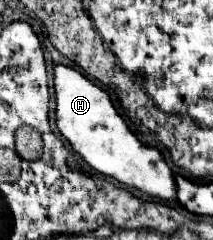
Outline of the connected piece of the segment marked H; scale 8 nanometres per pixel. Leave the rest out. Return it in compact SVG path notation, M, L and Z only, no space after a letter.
M57 64L53 68L55 84L55 122L65 140L73 146L83 160L97 172L115 178L117 182L137 188L149 196L163 200L175 200L175 180L173 170L167 166L163 154L157 148L149 148L139 142L139 138L129 130L125 120L117 114L111 104L109 94L87 80L75 68Z

